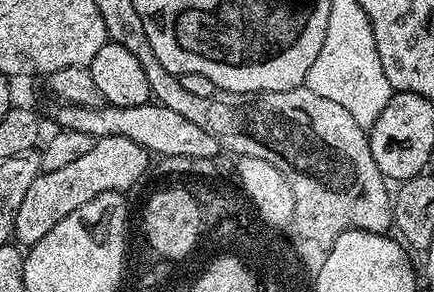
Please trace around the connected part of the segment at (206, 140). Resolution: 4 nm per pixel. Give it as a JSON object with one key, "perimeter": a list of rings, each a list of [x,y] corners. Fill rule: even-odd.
{"perimeter":[[[153,101],[145,102],[132,108],[120,108],[109,104],[96,106],[72,106],[58,104],[54,110],[54,118],[57,124],[64,130],[76,132],[88,132],[96,140],[108,136],[124,136],[128,140],[136,140],[151,155],[163,154],[166,158],[181,160],[184,158],[218,158],[220,147],[216,136],[212,132],[204,132],[192,120],[184,120],[172,108],[164,108]]]}

